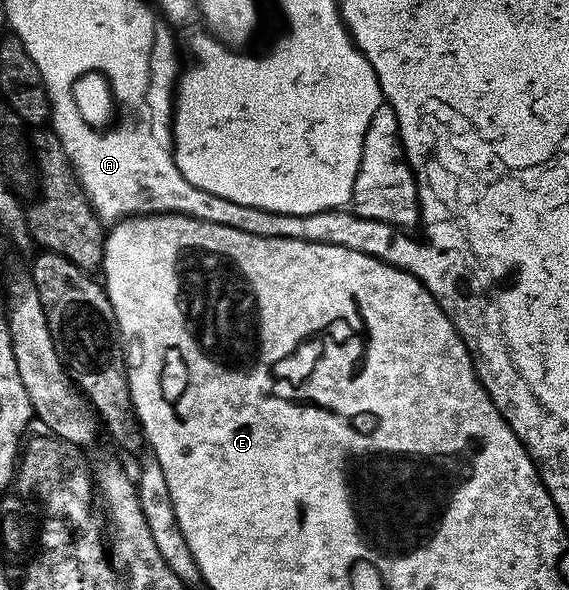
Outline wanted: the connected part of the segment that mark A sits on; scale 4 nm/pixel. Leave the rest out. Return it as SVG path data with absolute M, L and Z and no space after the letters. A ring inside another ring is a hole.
M96 70L93 72L85 72L80 74L77 78L77 82L72 86L73 90L73 98L75 99L72 104L69 104L69 96L67 94L61 94L61 96L57 96L57 92L53 92L50 90L51 86L45 86L45 90L47 91L47 97L51 99L51 114L49 117L49 127L52 132L57 134L57 138L61 142L61 146L65 146L65 154L69 154L69 162L75 168L75 177L79 179L80 186L85 190L85 194L91 200L91 205L93 206L93 210L97 215L99 215L99 219L104 222L114 222L116 220L122 220L125 216L153 216L156 212L180 212L181 214L185 214L186 216L195 216L198 220L208 220L209 222L217 222L218 224L223 224L225 222L229 222L229 226L233 226L234 228L240 228L241 222L237 222L237 218L233 218L231 216L231 210L233 210L234 203L233 202L220 202L220 200L211 199L211 197L207 197L203 191L193 190L193 187L186 187L185 182L187 181L185 178L181 178L181 174L171 163L171 159L173 159L173 148L172 146L165 146L161 140L147 140L145 136L130 136L129 128L127 124L121 123L116 126L116 128L107 128L106 131L99 130L102 129L102 124L107 124L111 120L111 115L115 112L115 104L117 105L117 97L115 93L112 91L112 81L108 79L106 75L103 74L102 71ZM92 128L96 129L95 131L95 140L89 136L89 130Z

